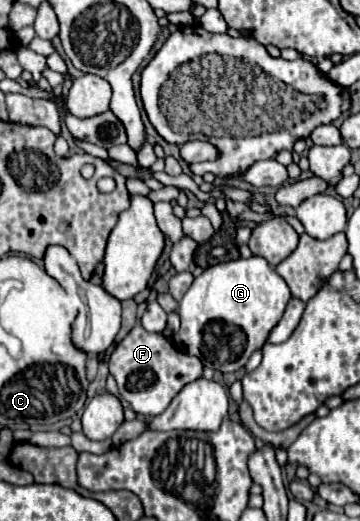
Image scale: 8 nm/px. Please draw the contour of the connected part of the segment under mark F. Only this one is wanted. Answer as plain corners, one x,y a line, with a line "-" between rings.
137,324
117,346
111,356
109,372
117,380
119,394
131,404
131,408
145,418
153,418
161,414
173,396
189,382
201,378
203,364
197,356
181,352
175,344
171,344
161,334
147,332
141,324

